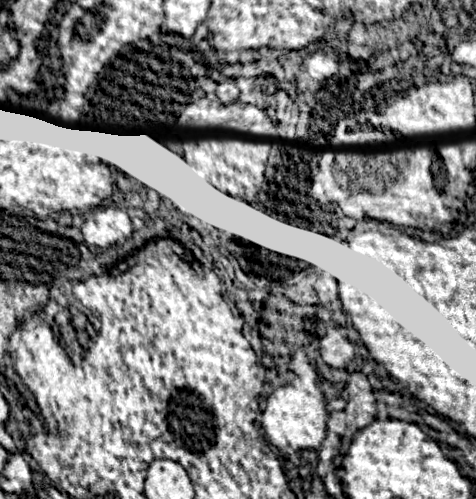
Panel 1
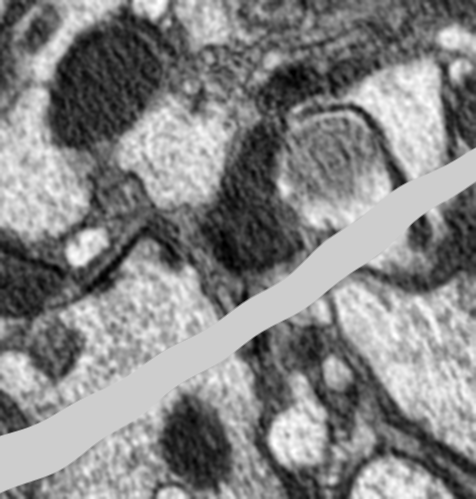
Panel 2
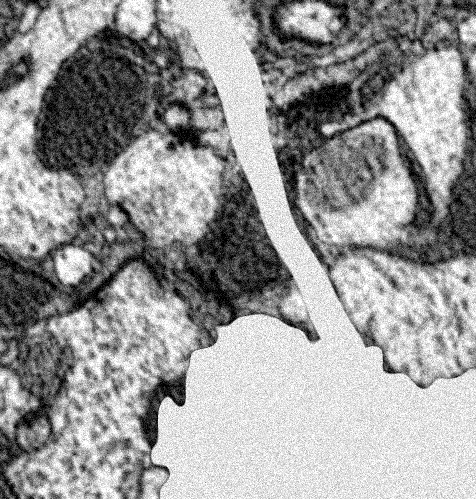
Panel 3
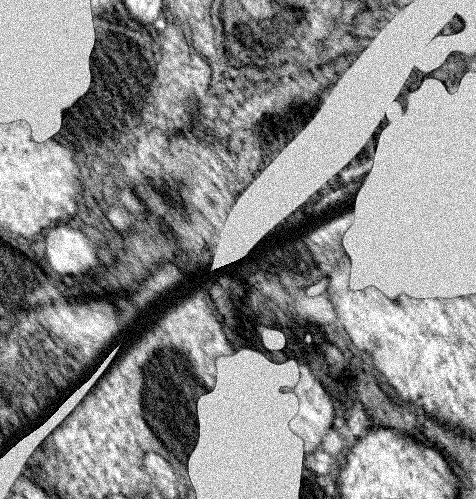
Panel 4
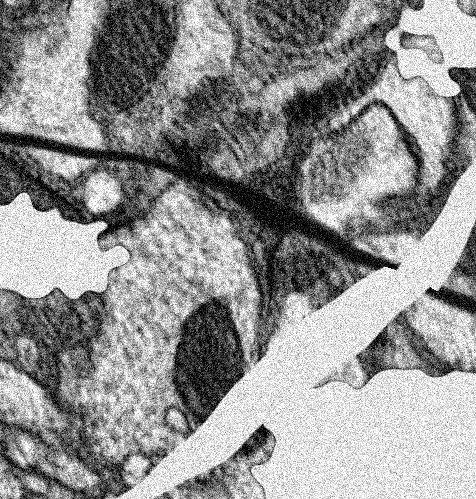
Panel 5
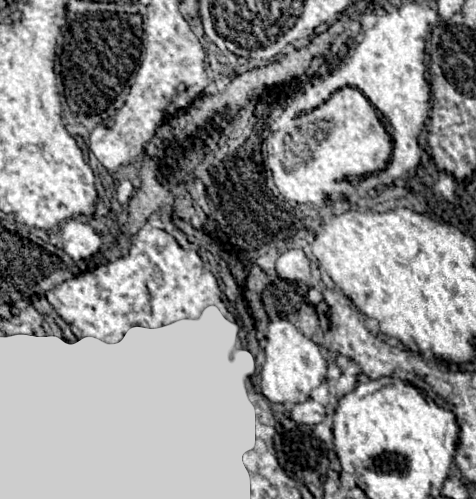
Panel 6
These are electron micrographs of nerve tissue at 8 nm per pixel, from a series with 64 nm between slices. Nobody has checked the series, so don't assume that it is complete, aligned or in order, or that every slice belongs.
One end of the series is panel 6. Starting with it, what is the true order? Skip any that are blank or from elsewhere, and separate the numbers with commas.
6, 5, 4, 3, 2, 1

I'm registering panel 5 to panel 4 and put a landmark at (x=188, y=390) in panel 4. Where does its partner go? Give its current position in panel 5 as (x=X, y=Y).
(x=220, y=339)

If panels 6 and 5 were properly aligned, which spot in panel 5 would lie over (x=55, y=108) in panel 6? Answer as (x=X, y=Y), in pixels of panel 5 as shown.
(x=85, y=97)

